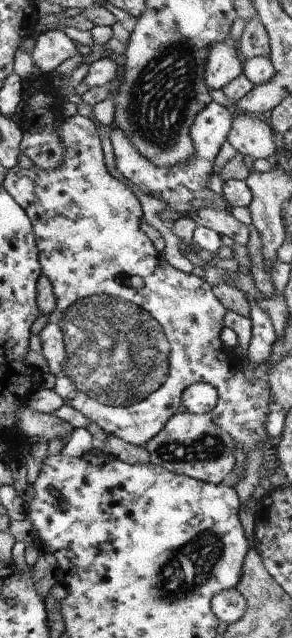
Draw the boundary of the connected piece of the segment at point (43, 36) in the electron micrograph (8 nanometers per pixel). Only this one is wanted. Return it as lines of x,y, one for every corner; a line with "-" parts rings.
61,29
40,32
31,51
34,64
47,74
78,53
77,46

